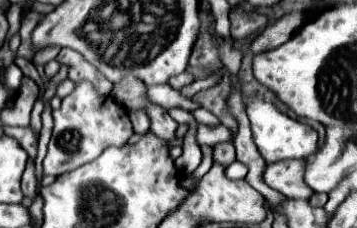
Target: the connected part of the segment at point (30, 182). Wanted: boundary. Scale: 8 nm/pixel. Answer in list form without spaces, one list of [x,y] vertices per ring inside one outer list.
[[[28,159],[28,167],[26,167],[24,175],[22,175],[22,193],[24,193],[24,197],[28,197],[28,199],[34,201],[36,199],[36,189],[38,189],[38,181],[34,177],[32,161]]]

